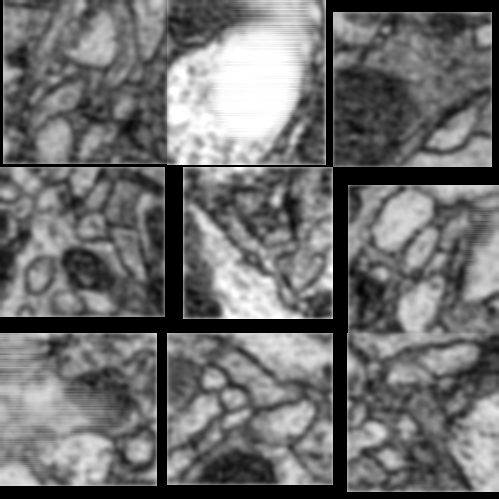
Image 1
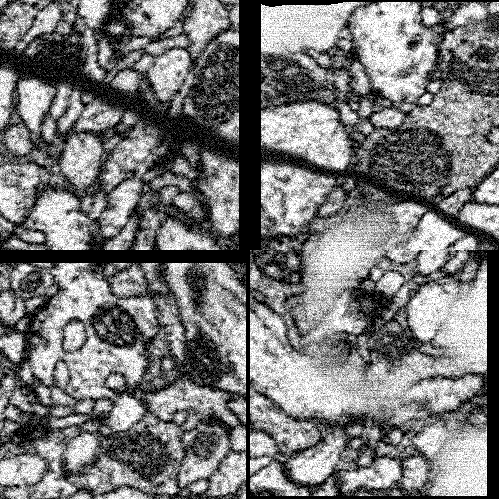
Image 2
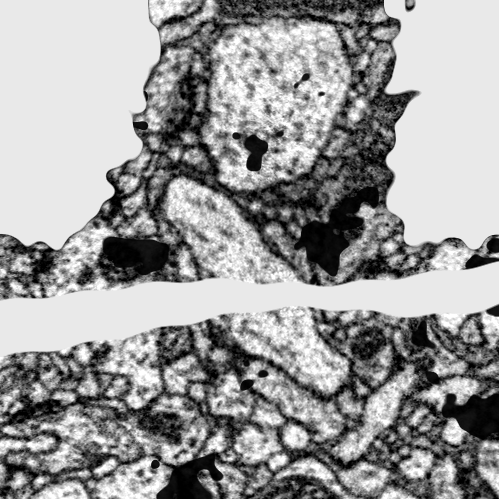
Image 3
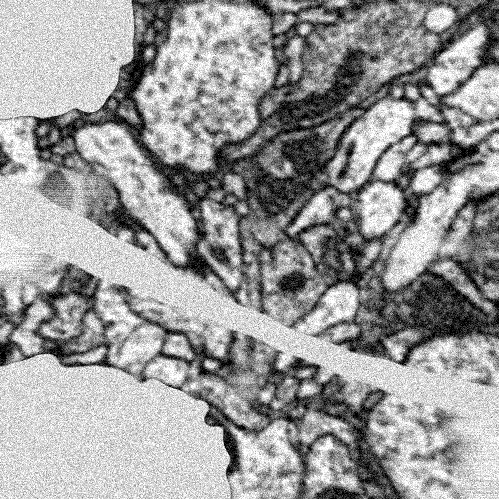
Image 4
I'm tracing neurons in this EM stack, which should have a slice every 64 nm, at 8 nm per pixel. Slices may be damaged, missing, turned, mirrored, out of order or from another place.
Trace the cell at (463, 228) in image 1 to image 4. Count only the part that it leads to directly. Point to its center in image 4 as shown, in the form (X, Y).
(428, 132)

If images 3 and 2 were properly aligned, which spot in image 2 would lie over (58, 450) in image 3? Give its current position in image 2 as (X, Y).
(36, 479)

